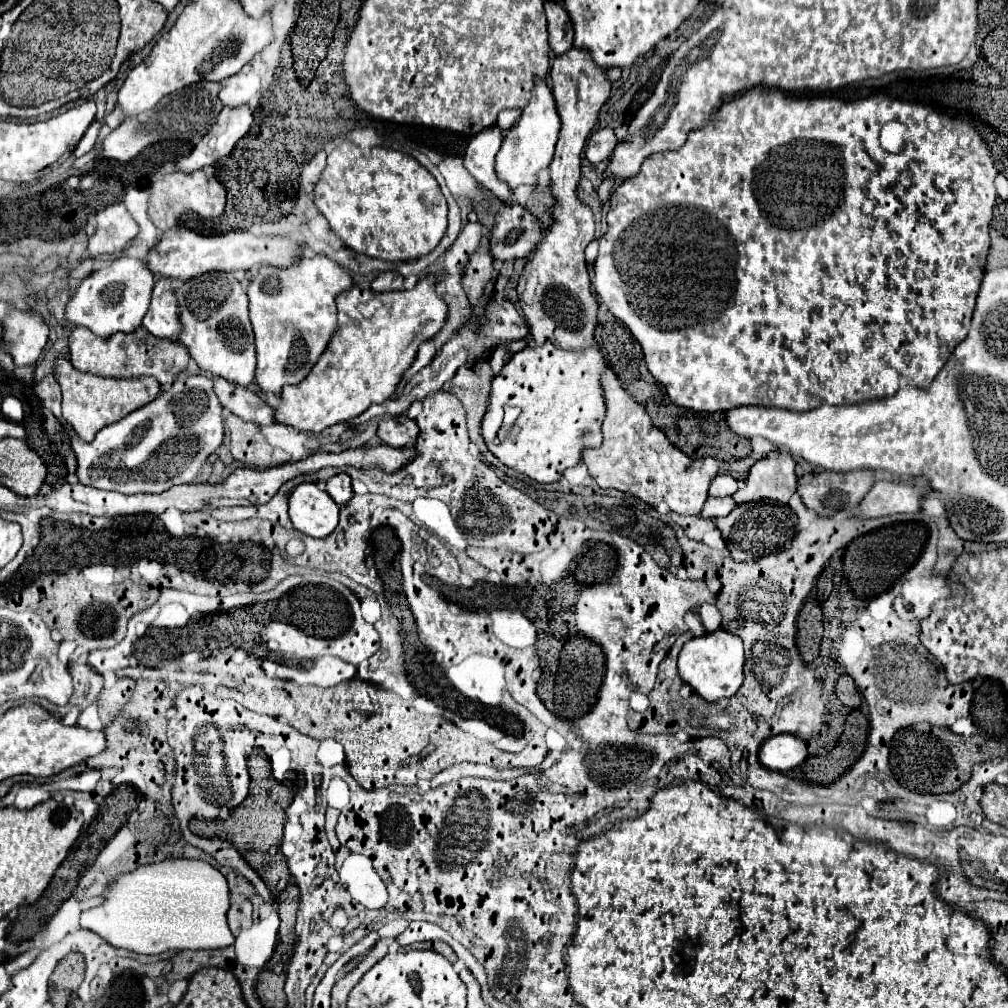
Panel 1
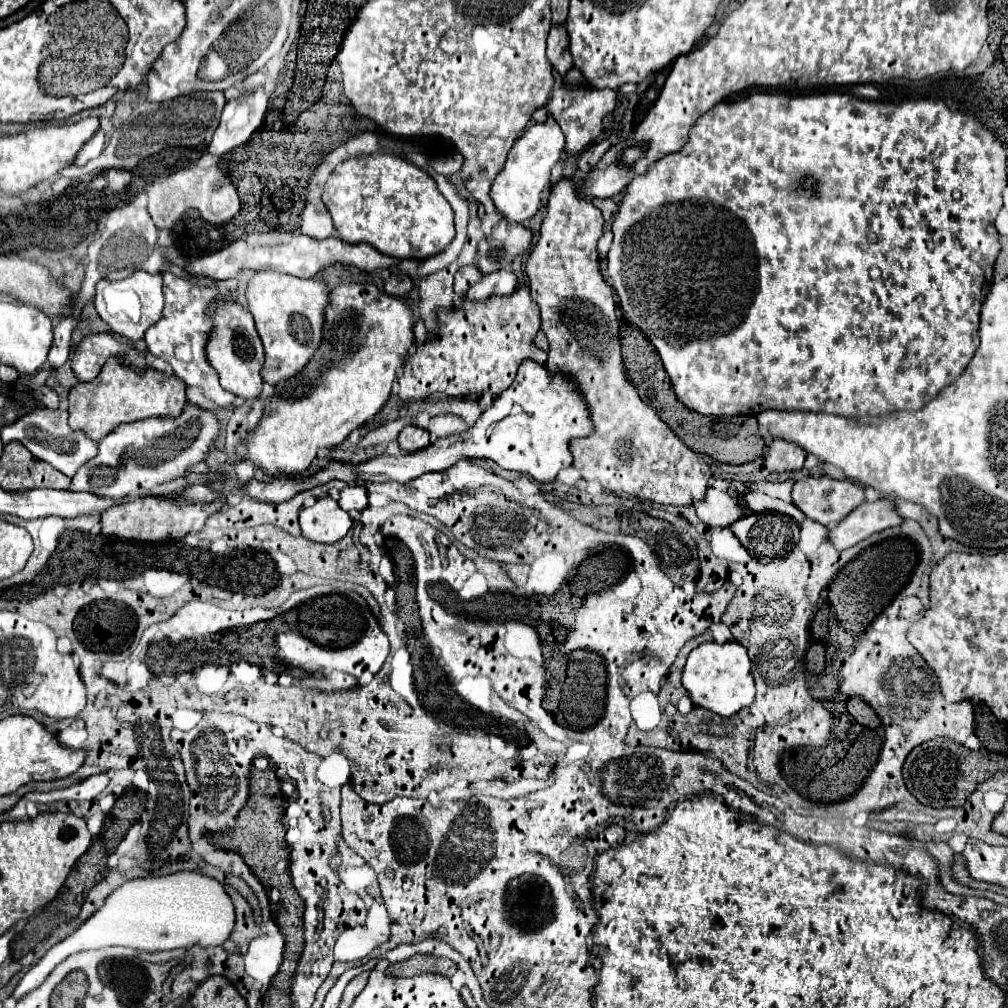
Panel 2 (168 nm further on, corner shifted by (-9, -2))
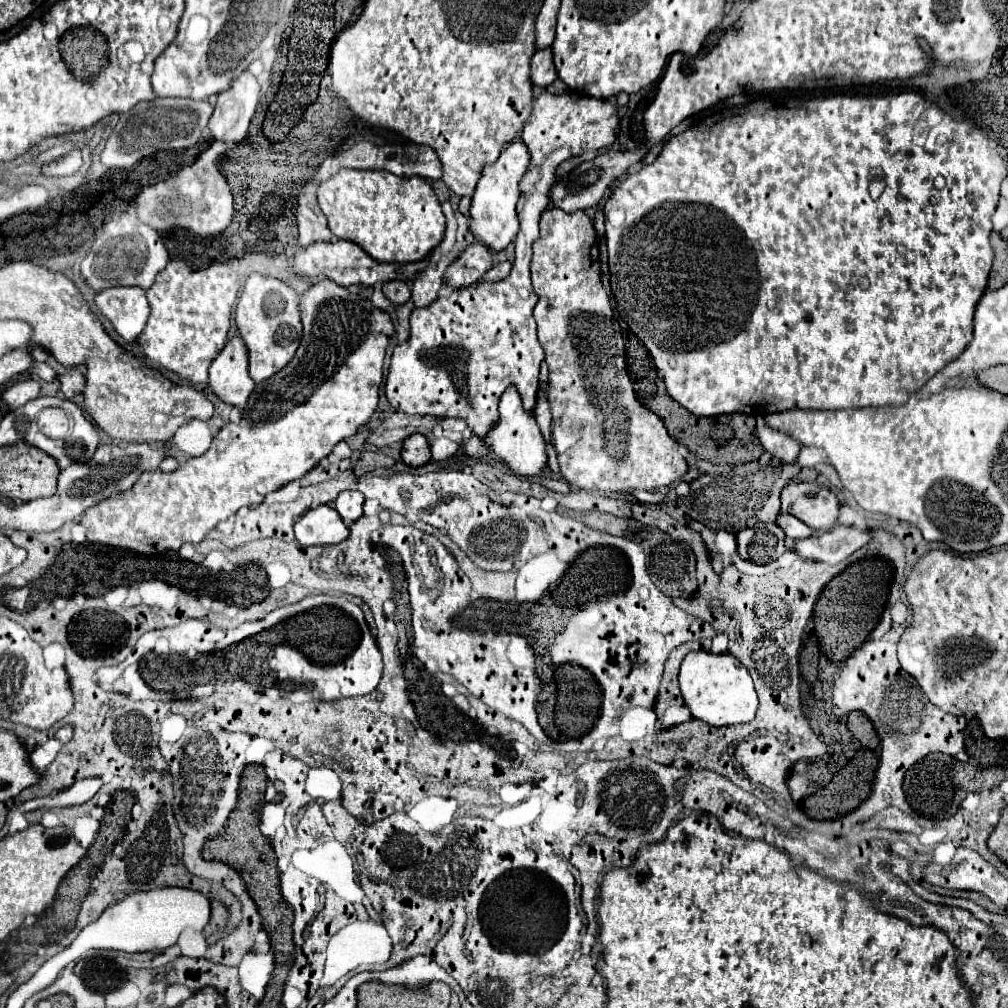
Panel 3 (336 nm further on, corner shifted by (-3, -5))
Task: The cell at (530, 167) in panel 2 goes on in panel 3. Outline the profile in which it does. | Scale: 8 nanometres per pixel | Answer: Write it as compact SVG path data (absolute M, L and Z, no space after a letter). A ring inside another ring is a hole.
M513 140L499 156L495 164L487 164L483 168L483 176L477 184L477 190L473 194L471 202L471 218L473 218L473 234L475 240L487 244L493 252L499 252L507 248L507 244L515 238L519 232L519 216L517 216L517 200L521 196L519 184L529 170L531 164L531 154L525 148L521 140Z

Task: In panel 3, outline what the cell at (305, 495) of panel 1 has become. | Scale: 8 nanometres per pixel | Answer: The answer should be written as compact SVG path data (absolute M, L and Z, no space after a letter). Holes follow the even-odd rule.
M327 504L317 506L295 522L295 538L303 546L339 544L349 536L339 512Z

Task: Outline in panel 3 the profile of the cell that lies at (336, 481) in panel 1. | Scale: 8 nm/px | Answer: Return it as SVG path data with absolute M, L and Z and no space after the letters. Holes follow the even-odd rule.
M345 490L335 500L335 510L341 514L343 522L349 526L363 516L363 494L357 490Z

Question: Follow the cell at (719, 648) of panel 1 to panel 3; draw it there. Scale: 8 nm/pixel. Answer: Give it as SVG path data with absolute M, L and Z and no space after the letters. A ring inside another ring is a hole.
M705 650L689 652L689 656L685 656L685 660L681 662L679 686L693 718L699 718L709 726L743 724L755 718L757 694L753 680L747 668L741 666L733 654L713 654Z

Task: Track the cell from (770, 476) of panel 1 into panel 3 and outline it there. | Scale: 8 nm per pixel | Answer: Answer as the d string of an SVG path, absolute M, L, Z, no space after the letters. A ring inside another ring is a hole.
M761 416L757 418L757 430L759 430L759 442L763 444L765 452L769 452L773 458L779 458L783 464L791 464L797 458L801 450L801 444L797 440L769 428Z

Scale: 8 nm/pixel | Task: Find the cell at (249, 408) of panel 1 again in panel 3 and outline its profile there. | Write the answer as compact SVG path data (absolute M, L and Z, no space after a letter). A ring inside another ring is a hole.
M171 260L167 268L157 274L155 284L147 290L151 316L145 330L137 338L143 354L149 360L161 364L163 368L175 372L181 380L187 380L191 384L207 384L207 368L213 360L213 354L217 354L219 348L227 342L231 308L235 304L237 292L239 292L239 276L225 264L213 264L203 270L193 270L183 260Z

